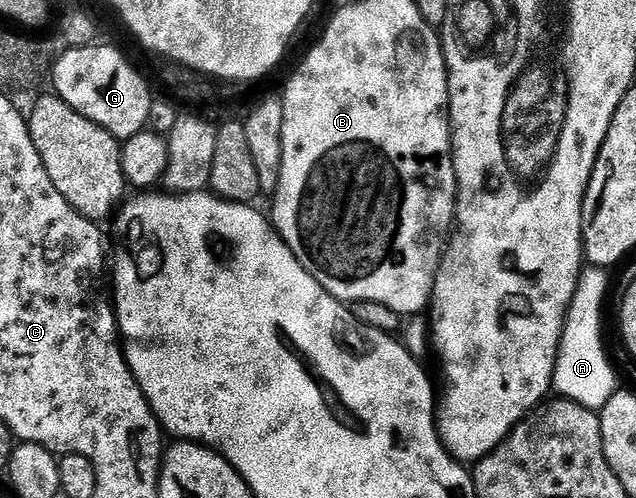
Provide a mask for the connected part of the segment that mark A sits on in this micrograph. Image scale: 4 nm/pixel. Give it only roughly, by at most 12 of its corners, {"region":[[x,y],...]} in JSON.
{"region":[[604,268],[581,273],[552,390],[597,412],[618,389],[604,351]]}

